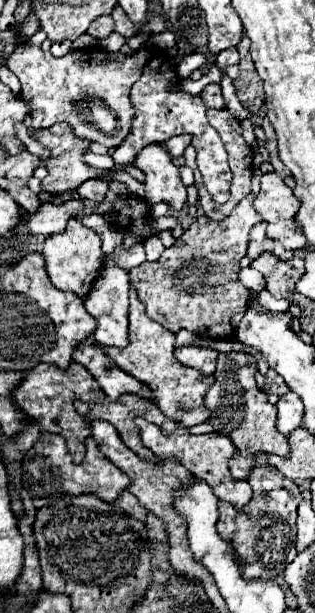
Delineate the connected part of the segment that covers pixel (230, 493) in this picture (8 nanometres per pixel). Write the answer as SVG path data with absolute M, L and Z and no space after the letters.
M136 418L136 426L140 430L140 436L142 436L142 442L146 448L150 448L154 454L158 454L160 458L168 458L168 456L174 456L180 464L184 464L194 476L198 478L204 478L214 494L224 500L224 502L230 502L236 510L240 510L250 498L252 498L252 488L246 480L236 480L230 476L230 470L228 470L228 458L236 452L236 446L232 444L232 440L228 440L228 436L220 436L220 434L190 434L186 428L178 428L174 430L172 434L164 434L160 430L160 426L144 420L144 418Z

